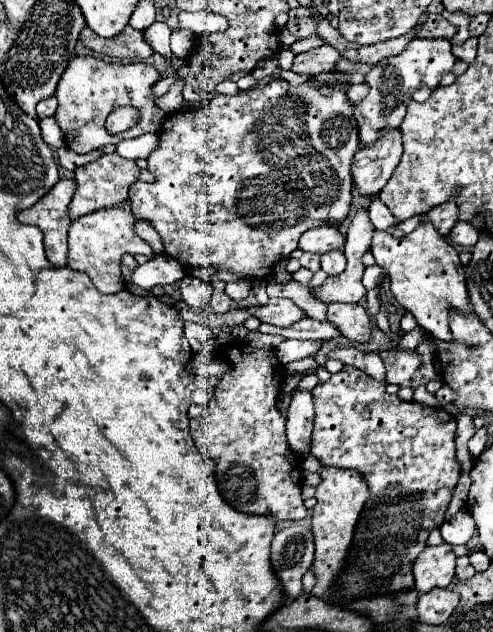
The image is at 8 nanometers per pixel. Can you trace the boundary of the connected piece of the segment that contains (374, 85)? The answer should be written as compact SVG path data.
M411 39L407 47L385 61L379 61L367 75L365 83L369 85L367 97L355 105L355 119L359 127L359 143L373 145L385 131L397 129L405 117L405 107L411 101L415 89L429 87L435 89L445 73L451 72L456 57L452 53L452 44L445 39L425 41L425 39Z

